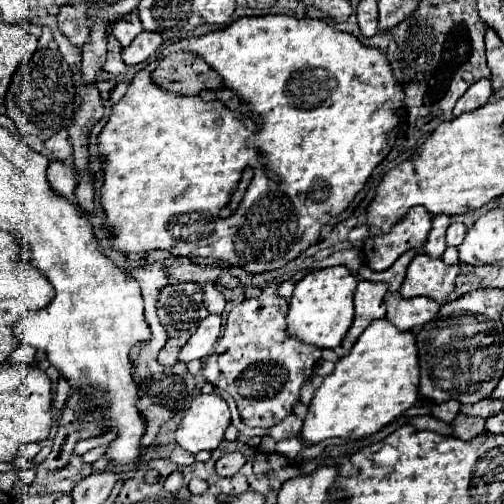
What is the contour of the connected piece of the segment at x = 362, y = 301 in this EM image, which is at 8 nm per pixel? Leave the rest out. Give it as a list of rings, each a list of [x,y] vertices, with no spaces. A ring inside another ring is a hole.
[[[360,281],[354,293],[354,309],[356,309],[356,317],[352,321],[352,329],[348,329],[342,347],[346,351],[352,349],[354,341],[360,337],[360,333],[368,327],[370,321],[374,319],[382,319],[386,315],[386,309],[382,307],[382,299],[384,293],[388,291],[388,285],[384,283],[368,283],[368,281]]]

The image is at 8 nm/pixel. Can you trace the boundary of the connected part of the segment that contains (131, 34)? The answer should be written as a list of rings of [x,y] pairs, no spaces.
[[[132,11],[132,13],[128,13],[126,17],[122,17],[120,21],[114,21],[114,23],[112,23],[112,35],[120,41],[122,47],[130,45],[132,39],[134,39],[140,31],[142,31],[142,23],[140,23],[136,11]]]

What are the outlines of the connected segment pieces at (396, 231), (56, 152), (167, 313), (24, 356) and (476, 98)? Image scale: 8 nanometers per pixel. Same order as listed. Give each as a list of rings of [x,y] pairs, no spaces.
[[[412,207],[392,229],[390,233],[386,235],[380,235],[380,237],[374,237],[374,239],[368,239],[366,245],[364,245],[364,253],[366,253],[366,261],[368,261],[368,267],[374,269],[374,271],[384,271],[388,269],[402,253],[406,253],[408,249],[412,247],[422,247],[426,237],[428,237],[428,231],[432,227],[432,215],[424,209],[424,207]]]
[[[64,127],[60,133],[52,135],[46,143],[44,143],[44,149],[52,155],[54,161],[64,161],[72,155],[72,143],[68,141],[68,129]]]
[[[176,283],[176,285],[166,285],[160,295],[158,295],[158,317],[160,323],[164,325],[166,333],[168,333],[168,341],[166,345],[160,349],[158,361],[162,365],[174,365],[178,361],[178,353],[182,349],[182,345],[190,339],[190,335],[198,329],[198,323],[208,315],[204,303],[202,303],[204,291],[200,285],[196,283]]]
[[[20,345],[18,349],[14,349],[10,353],[10,357],[6,359],[8,363],[32,363],[36,349],[32,345]]]
[[[480,79],[480,81],[476,81],[476,83],[460,97],[460,101],[458,101],[456,107],[454,107],[454,115],[458,117],[458,115],[462,115],[462,113],[468,113],[468,111],[474,111],[474,109],[482,107],[482,105],[488,103],[490,97],[492,97],[492,83],[490,83],[490,79]]]

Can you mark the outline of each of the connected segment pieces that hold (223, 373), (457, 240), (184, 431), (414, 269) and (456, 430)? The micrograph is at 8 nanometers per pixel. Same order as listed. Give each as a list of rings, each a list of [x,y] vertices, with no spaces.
[[[272,281],[268,287],[262,289],[260,297],[244,299],[232,307],[224,325],[224,333],[216,341],[212,353],[206,357],[206,363],[204,363],[206,381],[234,397],[236,407],[240,411],[240,419],[248,427],[268,429],[284,421],[288,415],[292,415],[294,405],[300,401],[300,387],[304,385],[304,381],[312,377],[314,365],[320,361],[320,353],[322,353],[318,347],[308,347],[296,341],[294,337],[286,335],[284,317],[288,311],[288,299],[278,295],[278,287],[280,283]]]
[[[450,223],[448,231],[446,231],[446,245],[460,245],[464,241],[464,235],[466,235],[466,225],[464,223]]]
[[[198,395],[176,429],[176,443],[190,451],[214,451],[224,441],[224,431],[230,425],[228,403],[216,395]]]
[[[418,253],[408,267],[400,293],[404,295],[404,299],[422,295],[444,301],[454,291],[458,267],[460,265],[446,265],[442,259],[432,259],[426,257],[426,253]]]
[[[458,413],[454,417],[454,421],[450,423],[450,429],[452,429],[452,433],[458,439],[464,439],[464,441],[468,441],[468,439],[476,437],[478,433],[484,433],[486,431],[482,417],[464,417],[462,413]]]

